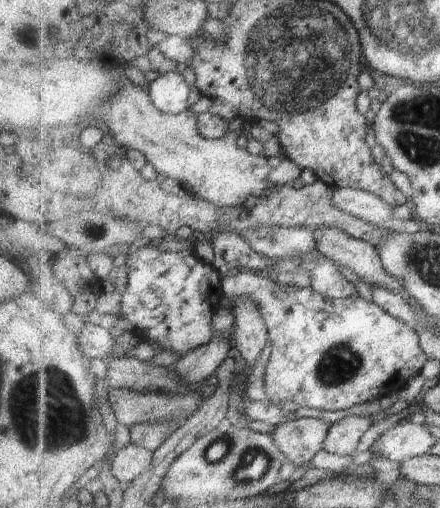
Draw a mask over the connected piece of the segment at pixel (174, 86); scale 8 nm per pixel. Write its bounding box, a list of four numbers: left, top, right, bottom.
[147,69,190,114]

